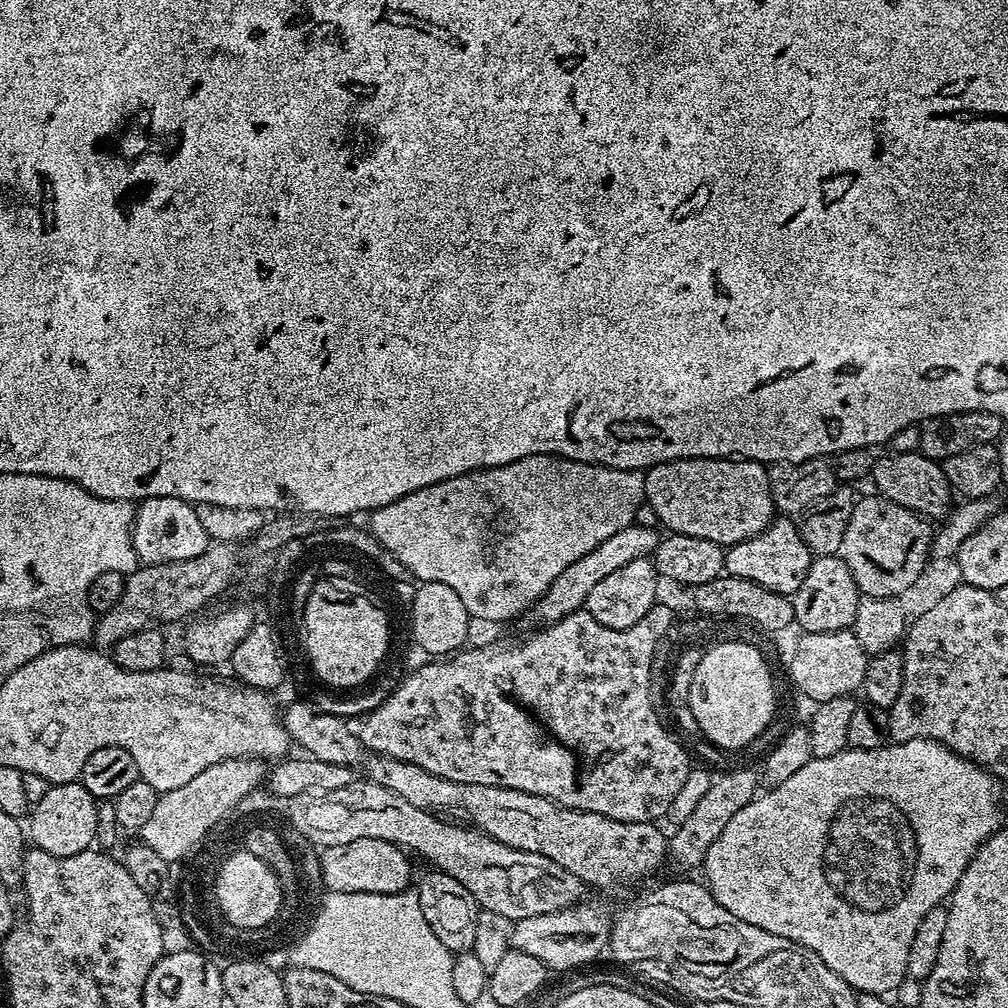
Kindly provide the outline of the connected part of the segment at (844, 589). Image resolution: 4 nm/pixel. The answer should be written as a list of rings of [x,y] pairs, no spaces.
[[[838,554],[817,556],[807,571],[806,581],[802,582],[802,586],[791,597],[793,619],[803,633],[847,631],[857,616],[857,606],[861,599],[862,594],[844,559]]]

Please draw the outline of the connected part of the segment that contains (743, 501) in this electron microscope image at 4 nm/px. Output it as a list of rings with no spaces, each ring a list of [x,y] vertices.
[[[705,458],[703,460],[671,460],[656,464],[653,468],[644,472],[644,498],[650,505],[654,506],[658,514],[660,524],[668,527],[667,531],[672,534],[686,534],[694,538],[706,538],[710,542],[721,546],[731,546],[742,542],[746,538],[754,538],[762,530],[766,530],[777,515],[776,502],[772,494],[772,481],[768,478],[768,468],[758,460],[745,460],[743,458]]]

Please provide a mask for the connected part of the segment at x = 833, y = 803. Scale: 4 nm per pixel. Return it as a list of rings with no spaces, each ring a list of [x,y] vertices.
[[[902,740],[889,742],[879,748],[849,747],[847,750],[834,754],[830,758],[813,758],[810,762],[806,762],[806,766],[802,766],[802,770],[797,770],[794,774],[790,774],[790,778],[773,783],[771,787],[772,789],[769,792],[761,791],[749,804],[742,806],[742,810],[738,810],[738,814],[734,814],[734,818],[730,818],[729,824],[726,825],[726,830],[722,830],[722,834],[718,834],[718,839],[714,841],[714,846],[710,846],[710,850],[706,850],[702,865],[702,873],[704,872],[703,883],[708,891],[712,893],[713,899],[726,910],[730,910],[730,914],[734,914],[734,918],[742,918],[742,922],[750,922],[762,930],[770,930],[770,934],[778,934],[778,938],[790,938],[794,942],[806,946],[806,950],[814,950],[814,954],[818,954],[818,958],[822,958],[822,962],[826,962],[826,966],[830,966],[830,970],[842,977],[857,993],[869,992],[875,996],[895,993],[897,986],[905,978],[906,954],[910,954],[910,941],[914,939],[918,924],[922,922],[922,918],[926,918],[929,910],[941,907],[951,897],[952,891],[956,889],[962,874],[966,870],[966,866],[970,866],[973,854],[1002,827],[1002,820],[1000,820],[1001,781],[993,776],[987,768],[981,768],[973,760],[967,760],[965,756],[959,756],[958,753],[951,752],[945,744],[939,744],[933,740]]]

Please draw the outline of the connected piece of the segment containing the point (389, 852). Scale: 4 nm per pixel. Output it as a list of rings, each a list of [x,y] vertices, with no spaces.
[[[358,838],[345,845],[330,846],[319,853],[322,885],[336,893],[398,893],[410,885],[409,855],[384,839]]]

